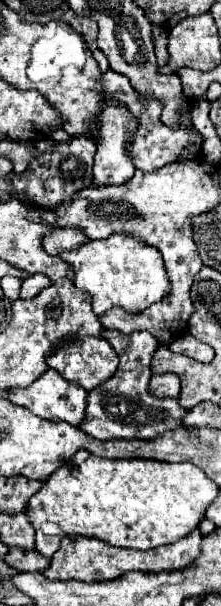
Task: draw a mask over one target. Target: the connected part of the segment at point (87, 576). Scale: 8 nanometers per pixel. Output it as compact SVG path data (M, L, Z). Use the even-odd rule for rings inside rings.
M199 530L189 532L183 536L183 540L177 540L175 544L167 544L163 548L153 550L135 550L135 548L119 548L111 546L97 538L87 536L65 536L59 550L51 556L49 568L45 568L41 574L49 580L81 580L81 582L101 582L101 580L115 580L123 572L129 570L141 570L141 572L161 572L161 570L183 570L193 564L193 560L199 556L199 544L201 534Z

